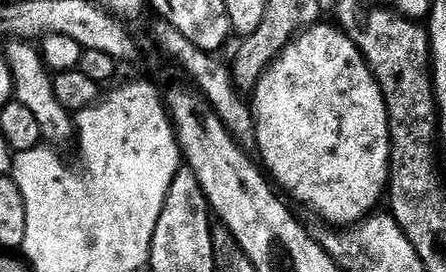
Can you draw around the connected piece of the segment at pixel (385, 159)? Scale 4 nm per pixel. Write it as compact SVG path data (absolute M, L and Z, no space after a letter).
M322 25L303 29L253 87L258 150L264 166L266 161L269 177L279 187L288 186L331 224L358 224L381 198L383 201L388 190L392 161L390 116L382 88L357 41L337 25Z

